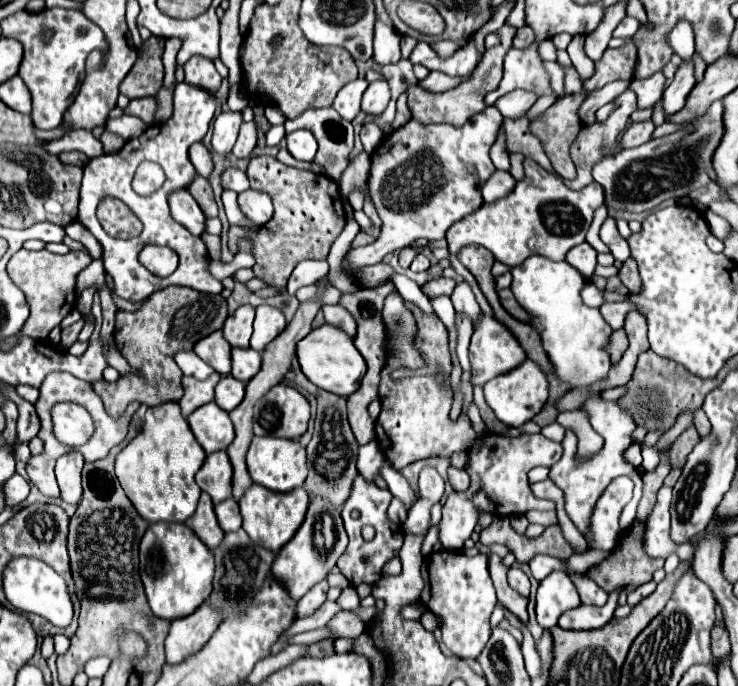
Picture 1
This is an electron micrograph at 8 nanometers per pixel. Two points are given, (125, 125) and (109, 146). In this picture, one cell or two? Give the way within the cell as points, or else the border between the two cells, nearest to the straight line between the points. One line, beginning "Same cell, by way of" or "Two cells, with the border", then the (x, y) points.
Two cells, with the border (105, 129), (109, 130), (110, 132), (113, 132), (114, 134), (117, 134), (118, 136), (121, 136), (122, 138), (124, 138), (124, 140), (127, 141)

